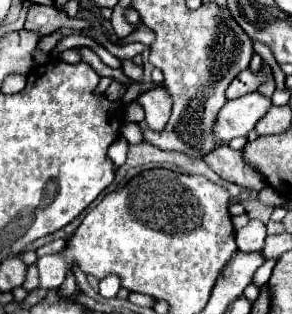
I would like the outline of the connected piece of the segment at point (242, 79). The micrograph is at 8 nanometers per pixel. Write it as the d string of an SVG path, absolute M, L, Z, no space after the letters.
M250 69L242 71L226 89L226 99L236 99L236 97L242 97L246 93L252 93L260 87L260 83L264 83L264 75L262 71L260 73L252 73Z

